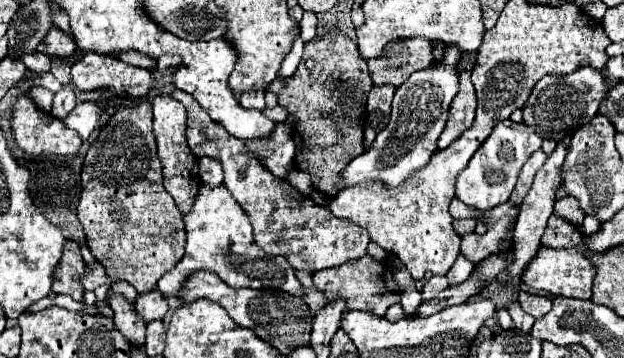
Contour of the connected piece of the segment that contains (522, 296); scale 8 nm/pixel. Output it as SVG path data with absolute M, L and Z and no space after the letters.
M520 290L518 295L518 301L523 309L527 311L529 315L533 315L535 319L541 317L543 313L551 311L551 299L549 297L541 297L541 295L531 295Z

